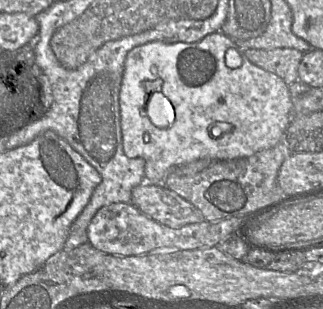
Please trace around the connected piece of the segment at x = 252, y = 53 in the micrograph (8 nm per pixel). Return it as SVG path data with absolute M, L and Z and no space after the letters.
M291 48L243 49L254 65L279 76L288 86L298 80L298 67L304 53Z

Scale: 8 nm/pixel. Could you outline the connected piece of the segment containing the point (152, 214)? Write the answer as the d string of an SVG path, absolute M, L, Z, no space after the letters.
M141 183L132 190L131 203L151 219L171 228L205 221L192 203L164 184Z

